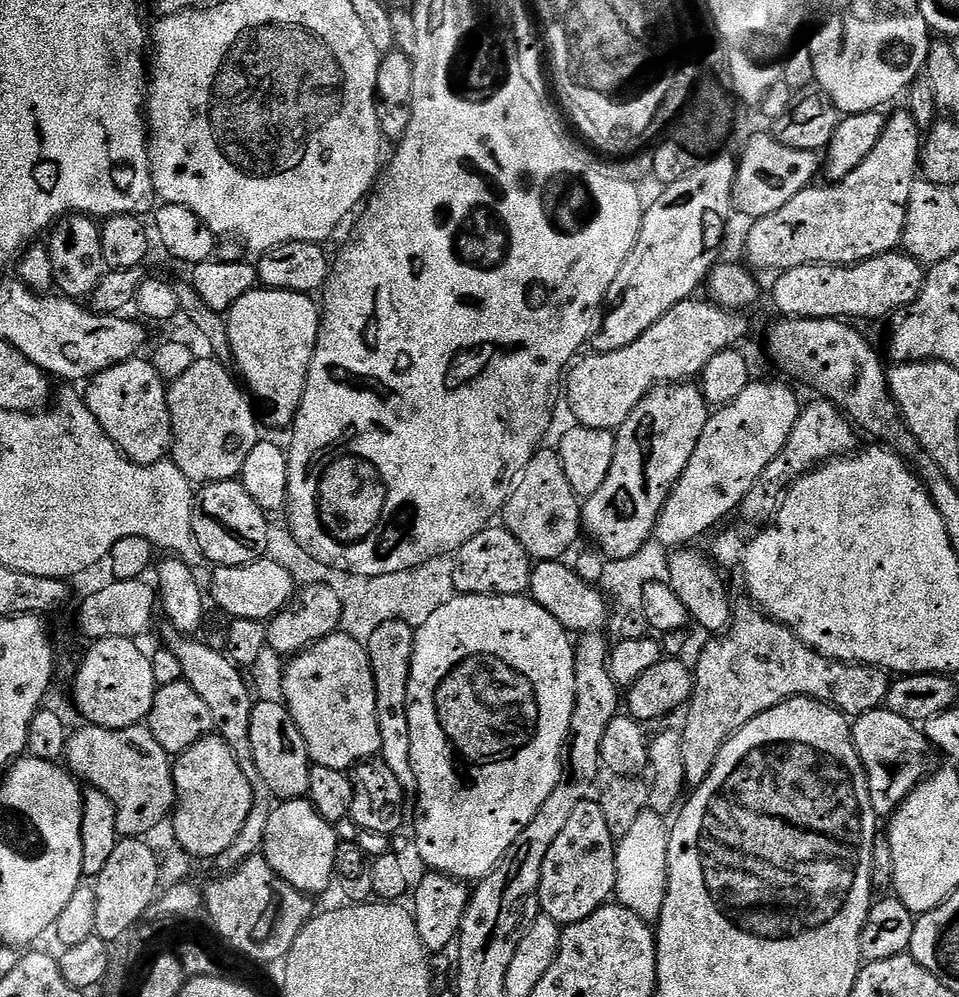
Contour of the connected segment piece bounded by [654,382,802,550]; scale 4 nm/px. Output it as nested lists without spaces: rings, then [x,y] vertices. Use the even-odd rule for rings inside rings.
[[[753,382],[734,398],[734,402],[725,408],[715,409],[706,422],[706,430],[702,430],[702,438],[698,438],[698,446],[694,446],[694,454],[690,454],[690,462],[686,462],[686,470],[682,470],[682,478],[672,488],[666,498],[666,506],[656,523],[654,540],[669,550],[679,550],[695,545],[699,536],[704,536],[719,520],[739,509],[746,494],[750,494],[750,486],[758,482],[762,470],[778,458],[782,446],[786,446],[786,438],[790,438],[790,430],[794,430],[794,422],[798,422],[802,411],[802,400],[796,397],[792,388],[784,384],[759,384]]]

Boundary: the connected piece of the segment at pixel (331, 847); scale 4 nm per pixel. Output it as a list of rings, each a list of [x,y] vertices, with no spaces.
[[[307,798],[285,800],[273,807],[270,822],[266,822],[266,838],[264,839],[262,854],[270,862],[274,871],[283,880],[290,882],[290,886],[294,886],[298,891],[305,894],[324,892],[328,887],[331,889],[334,884],[336,845],[338,843],[336,832],[337,829],[330,822],[326,822],[326,818],[322,818],[322,814],[318,814],[318,810],[313,806],[311,800]]]

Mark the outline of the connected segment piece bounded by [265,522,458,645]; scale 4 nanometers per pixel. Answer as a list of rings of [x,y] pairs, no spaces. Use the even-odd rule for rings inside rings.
[[[269,523],[266,540],[268,542],[265,557],[278,562],[283,569],[290,570],[291,578],[297,585],[330,586],[338,600],[342,602],[341,631],[363,645],[367,645],[370,634],[374,634],[378,626],[391,620],[400,620],[414,630],[421,628],[441,606],[446,606],[446,602],[450,602],[458,595],[454,586],[452,560],[442,556],[414,570],[402,570],[398,574],[381,576],[362,576],[350,574],[348,571],[334,570],[333,567],[318,562],[313,555],[301,549],[287,523]]]

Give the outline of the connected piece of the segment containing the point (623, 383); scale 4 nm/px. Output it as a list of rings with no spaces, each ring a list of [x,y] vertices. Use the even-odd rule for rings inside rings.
[[[700,299],[683,300],[678,302],[678,306],[666,310],[666,314],[662,314],[662,318],[658,318],[658,322],[654,322],[654,326],[650,326],[642,338],[630,342],[630,346],[622,346],[622,350],[613,352],[596,352],[588,357],[585,355],[571,365],[566,376],[568,408],[579,427],[615,432],[624,425],[626,418],[630,418],[634,406],[638,406],[638,402],[642,402],[642,398],[646,398],[646,394],[653,388],[658,388],[661,384],[695,381],[706,362],[714,358],[714,354],[722,354],[722,350],[727,348],[736,348],[739,340],[747,338],[748,320],[744,317],[747,315],[736,310],[728,311],[707,299]]]

